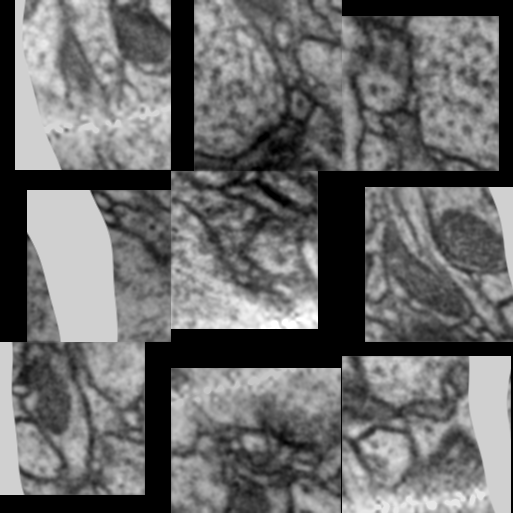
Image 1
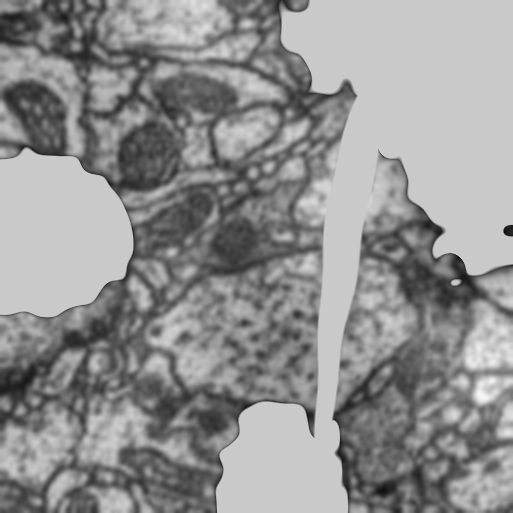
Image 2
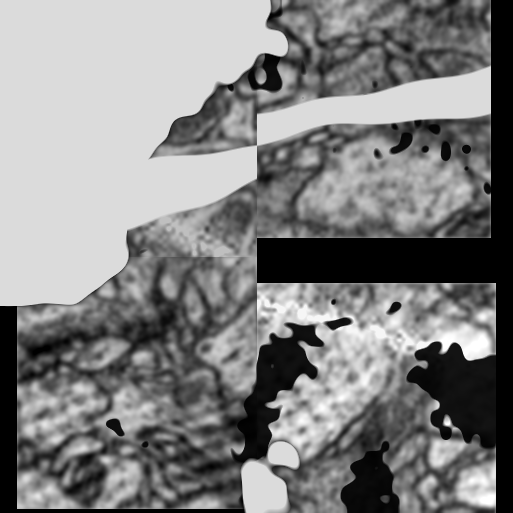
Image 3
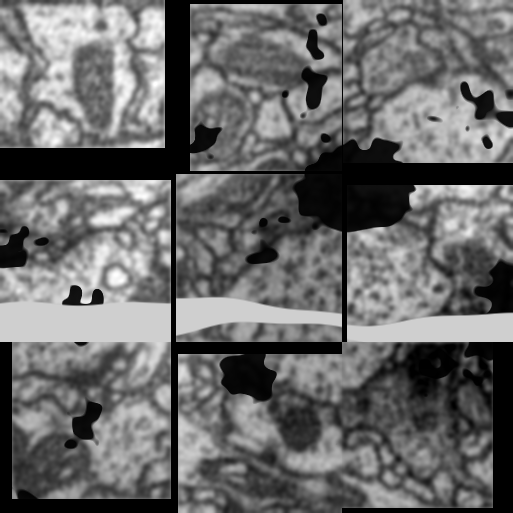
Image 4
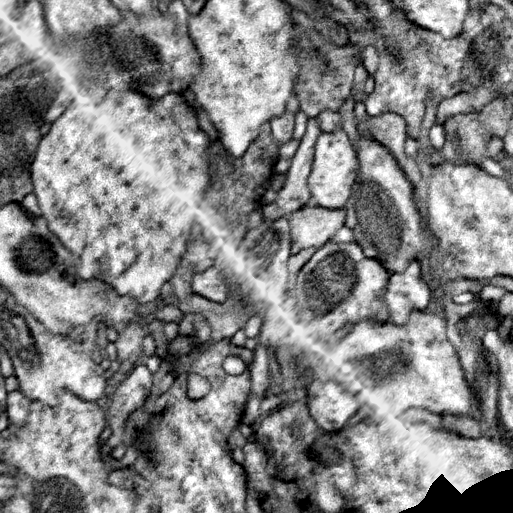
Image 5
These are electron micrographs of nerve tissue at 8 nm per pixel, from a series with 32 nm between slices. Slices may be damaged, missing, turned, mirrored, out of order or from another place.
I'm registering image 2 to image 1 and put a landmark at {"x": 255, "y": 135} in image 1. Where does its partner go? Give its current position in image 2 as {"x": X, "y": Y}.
{"x": 403, "y": 300}

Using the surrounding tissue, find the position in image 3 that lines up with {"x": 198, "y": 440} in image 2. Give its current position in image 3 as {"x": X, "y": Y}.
{"x": 227, "y": 438}

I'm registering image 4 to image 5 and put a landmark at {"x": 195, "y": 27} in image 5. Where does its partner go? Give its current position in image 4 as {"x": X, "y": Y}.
{"x": 485, "y": 199}

